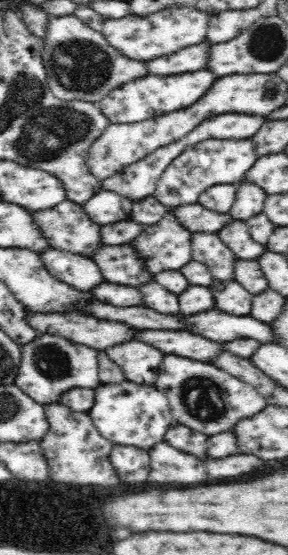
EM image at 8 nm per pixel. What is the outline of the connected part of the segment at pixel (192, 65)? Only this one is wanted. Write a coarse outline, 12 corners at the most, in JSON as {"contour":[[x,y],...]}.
{"contour":[[209,40],[145,62],[149,75],[203,70]]}

